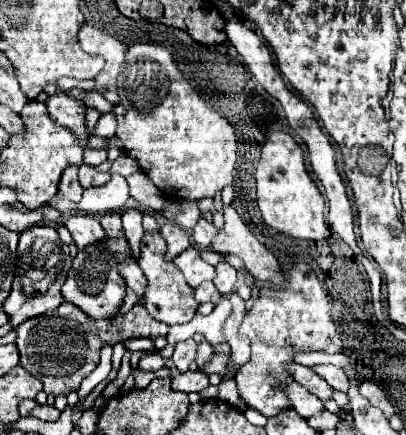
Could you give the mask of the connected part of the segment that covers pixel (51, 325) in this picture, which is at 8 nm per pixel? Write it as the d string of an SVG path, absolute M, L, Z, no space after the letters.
M63 303L61 307L47 311L45 315L39 315L37 319L27 319L17 327L17 349L21 357L21 367L25 367L33 377L37 377L45 387L43 391L47 395L69 395L71 391L77 391L81 381L97 367L99 363L99 351L107 345L123 343L131 337L165 337L169 327L165 323L157 323L153 319L143 303L135 303L131 311L119 313L119 317L111 319L91 319L85 315L79 307L73 307L71 303Z

